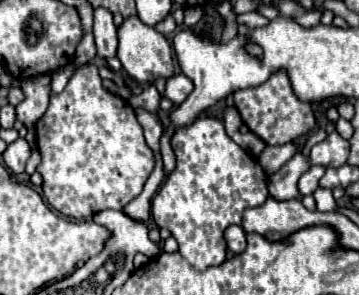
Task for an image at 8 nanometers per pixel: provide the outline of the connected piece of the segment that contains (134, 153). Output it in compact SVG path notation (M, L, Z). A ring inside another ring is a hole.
M94 64L80 66L68 86L50 98L50 106L46 114L36 122L34 130L42 156L38 172L44 176L44 196L58 212L68 218L92 220L94 214L106 208L122 210L142 192L150 172L154 170L154 154L144 140L142 126L136 120L132 106L102 86L102 78Z

